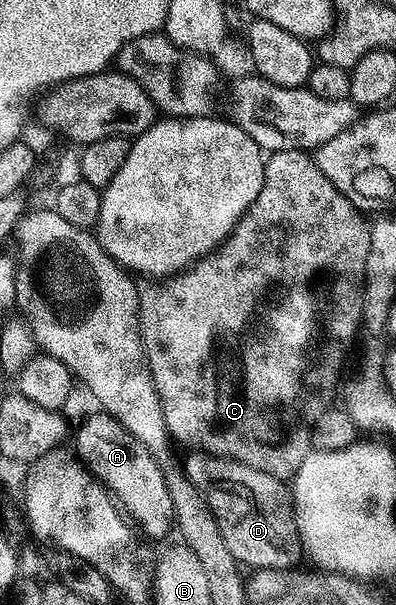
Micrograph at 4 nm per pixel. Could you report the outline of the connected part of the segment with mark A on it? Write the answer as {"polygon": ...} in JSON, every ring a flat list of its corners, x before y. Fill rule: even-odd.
{"polygon":[[105,412,90,414,82,422,74,438,73,449,83,466,109,491,121,513,150,538,162,538,174,526,172,500,164,485,164,476,152,460,148,448,132,436,114,417]]}

